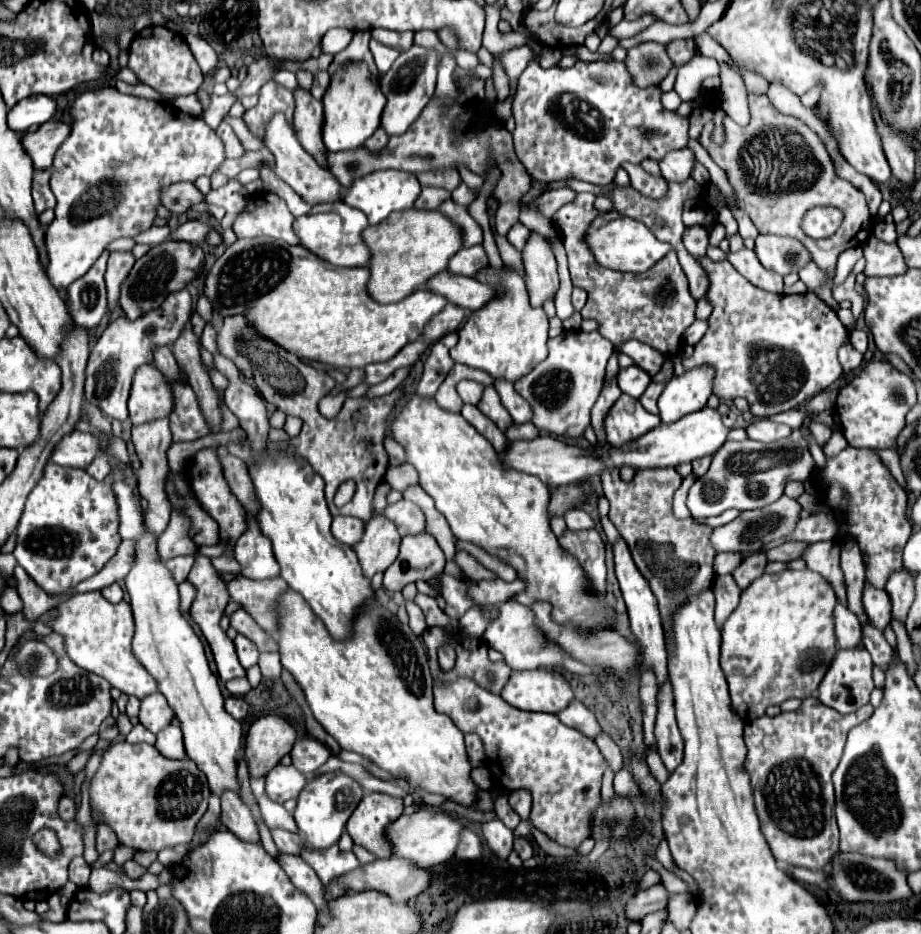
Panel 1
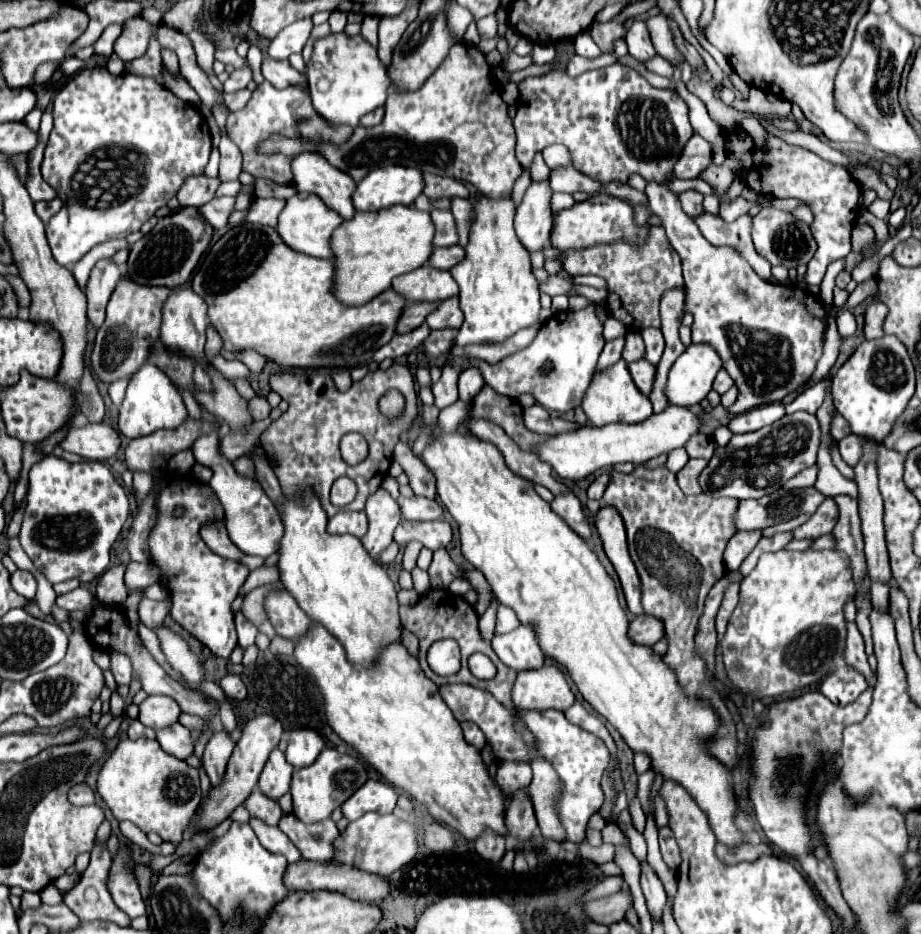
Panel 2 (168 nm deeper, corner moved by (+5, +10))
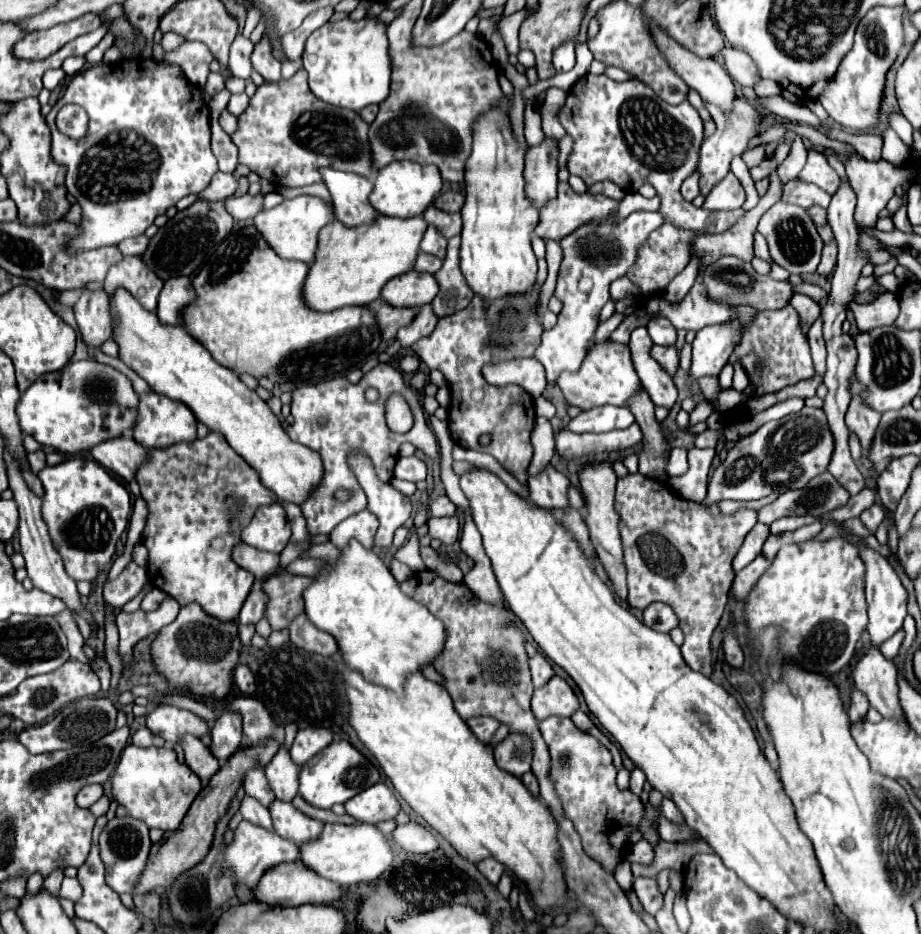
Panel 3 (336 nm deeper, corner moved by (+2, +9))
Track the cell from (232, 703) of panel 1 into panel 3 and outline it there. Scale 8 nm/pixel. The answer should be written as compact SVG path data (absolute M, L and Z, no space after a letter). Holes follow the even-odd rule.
M238 665L234 671L234 683L244 695L252 695L256 691L256 683L248 665Z

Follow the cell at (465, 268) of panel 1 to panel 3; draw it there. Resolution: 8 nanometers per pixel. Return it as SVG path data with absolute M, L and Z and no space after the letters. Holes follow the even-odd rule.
M418 253L414 271L420 271L420 273L432 273L432 275L434 275L440 267L442 267L442 261L440 261L438 257L426 255L426 253Z

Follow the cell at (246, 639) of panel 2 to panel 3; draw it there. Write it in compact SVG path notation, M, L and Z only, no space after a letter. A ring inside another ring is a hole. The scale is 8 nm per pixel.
M254 581L254 585L240 609L238 623L258 623L264 615L264 601L268 601L268 597L264 597L262 581Z

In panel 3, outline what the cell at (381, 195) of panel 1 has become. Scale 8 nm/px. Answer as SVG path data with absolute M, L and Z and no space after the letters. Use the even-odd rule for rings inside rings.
M396 161L378 171L374 181L374 191L370 195L370 203L382 215L402 217L402 219L416 217L422 215L428 205L432 205L440 189L442 189L442 177L436 165L416 165L414 161Z

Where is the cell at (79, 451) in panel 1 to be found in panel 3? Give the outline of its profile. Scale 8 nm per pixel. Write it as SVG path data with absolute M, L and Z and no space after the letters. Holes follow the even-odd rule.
M132 437L108 439L92 447L90 453L102 467L124 477L126 481L132 481L140 465L148 461L148 451L140 443L136 443Z

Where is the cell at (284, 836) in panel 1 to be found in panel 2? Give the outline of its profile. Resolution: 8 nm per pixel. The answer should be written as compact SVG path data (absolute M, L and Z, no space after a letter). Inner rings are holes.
M255 790L247 800L245 800L245 808L249 810L249 814L253 816L253 818L259 818L259 820L263 820L265 824L269 824L269 826L277 826L279 824L279 820L281 820L281 808L279 808L279 804L275 802L275 800L271 800L271 798L267 798L263 792L259 792L259 790Z

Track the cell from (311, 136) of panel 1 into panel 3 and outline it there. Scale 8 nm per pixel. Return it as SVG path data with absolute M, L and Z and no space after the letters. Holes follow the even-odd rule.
M262 35L262 39L254 45L250 61L252 61L252 69L258 71L266 81L280 79L280 61L276 61L272 55L272 45L268 35Z

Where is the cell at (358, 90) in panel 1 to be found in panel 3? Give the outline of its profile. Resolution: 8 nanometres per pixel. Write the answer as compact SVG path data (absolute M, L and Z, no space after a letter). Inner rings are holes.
M366 15L360 21L346 17L316 29L308 37L302 55L312 93L330 105L352 111L362 111L370 103L382 103L388 97L392 69L386 27L388 25L380 23L378 17Z

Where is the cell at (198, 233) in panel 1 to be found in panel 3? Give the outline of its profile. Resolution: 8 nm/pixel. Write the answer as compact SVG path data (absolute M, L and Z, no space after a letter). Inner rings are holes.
M264 193L258 195L242 195L242 197L230 197L226 199L226 209L236 221L252 219L256 213L262 211L264 205Z

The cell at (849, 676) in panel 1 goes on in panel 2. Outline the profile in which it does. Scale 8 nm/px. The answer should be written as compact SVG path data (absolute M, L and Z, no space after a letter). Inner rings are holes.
M845 664L835 668L823 682L821 682L821 694L827 696L833 704L849 704L851 700L857 700L857 696L867 688L865 676L861 672L855 672L853 666Z

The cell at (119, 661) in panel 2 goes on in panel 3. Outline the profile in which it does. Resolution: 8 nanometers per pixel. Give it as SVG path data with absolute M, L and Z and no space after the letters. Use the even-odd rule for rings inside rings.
M167 595L156 611L144 613L138 609L134 613L124 613L124 611L118 613L116 617L116 625L120 631L120 649L118 651L122 655L124 665L130 665L132 661L132 647L140 639L152 633L158 633L164 625L172 623L178 615L178 609L180 609L178 602Z

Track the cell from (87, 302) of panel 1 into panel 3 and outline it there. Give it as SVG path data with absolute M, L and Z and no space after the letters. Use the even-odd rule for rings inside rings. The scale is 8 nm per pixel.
M140 235L140 237L132 237L132 239L124 239L118 247L122 251L122 255L142 255L148 247L148 237Z

